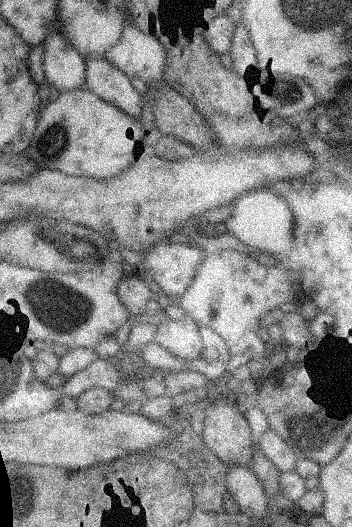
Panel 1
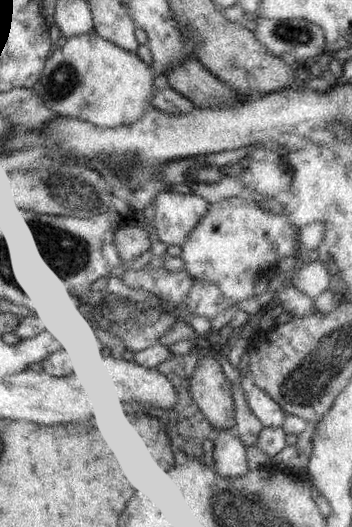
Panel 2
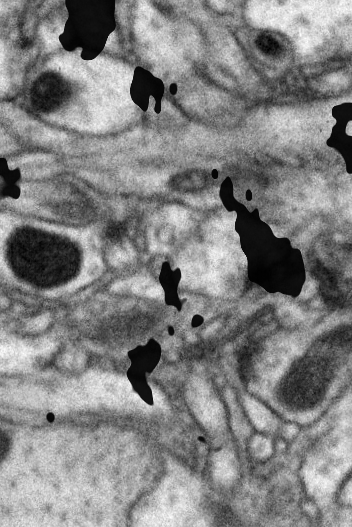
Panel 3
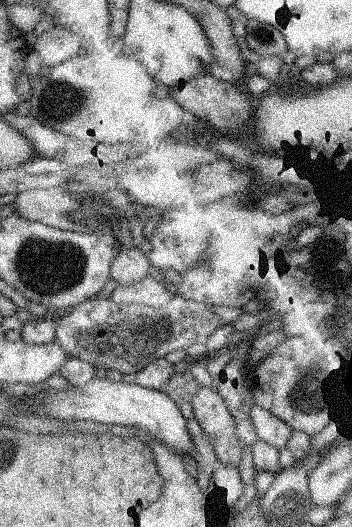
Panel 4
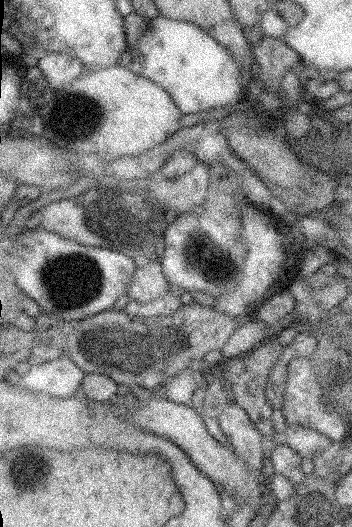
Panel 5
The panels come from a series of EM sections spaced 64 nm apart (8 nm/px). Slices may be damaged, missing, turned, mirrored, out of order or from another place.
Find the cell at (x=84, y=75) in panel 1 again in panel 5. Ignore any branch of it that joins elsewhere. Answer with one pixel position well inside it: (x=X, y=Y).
(x=61, y=69)

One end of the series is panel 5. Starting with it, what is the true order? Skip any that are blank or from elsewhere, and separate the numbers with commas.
5, 4, 3, 2, 1

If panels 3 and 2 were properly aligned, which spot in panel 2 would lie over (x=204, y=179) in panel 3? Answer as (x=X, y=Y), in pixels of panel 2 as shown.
(x=218, y=170)

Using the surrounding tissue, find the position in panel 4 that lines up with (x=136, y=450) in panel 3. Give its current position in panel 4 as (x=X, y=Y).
(x=141, y=458)

